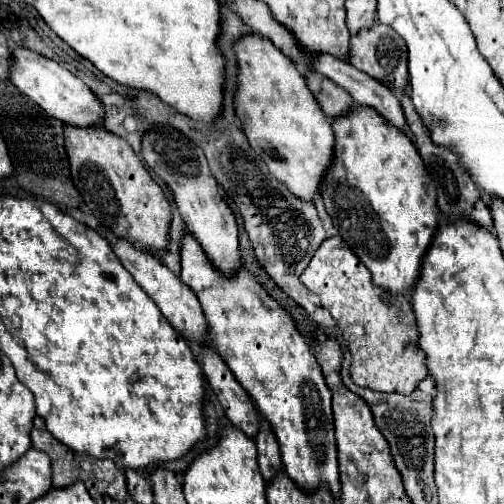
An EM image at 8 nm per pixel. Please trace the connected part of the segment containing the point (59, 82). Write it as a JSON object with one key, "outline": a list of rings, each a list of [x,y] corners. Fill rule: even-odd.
{"outline":[[[17,47],[13,51],[15,65],[11,67],[11,83],[31,97],[39,107],[47,111],[47,115],[63,121],[65,125],[77,125],[77,127],[89,127],[89,125],[101,125],[101,119],[105,117],[103,103],[95,97],[95,93],[71,71],[61,67],[57,61],[37,55],[35,51]]]}

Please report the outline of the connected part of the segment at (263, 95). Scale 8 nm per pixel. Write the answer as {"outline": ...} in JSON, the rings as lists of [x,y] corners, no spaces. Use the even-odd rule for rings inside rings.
{"outline":[[[259,35],[243,37],[237,45],[239,87],[235,111],[243,121],[245,135],[253,151],[267,163],[271,175],[281,181],[295,197],[315,203],[325,173],[333,161],[333,129],[317,99],[307,87],[305,77],[293,61],[285,57],[269,39]]]}

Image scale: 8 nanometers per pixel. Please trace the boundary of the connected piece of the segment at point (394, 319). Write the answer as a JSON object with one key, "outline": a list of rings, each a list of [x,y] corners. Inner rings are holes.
{"outline":[[[331,237],[321,243],[311,263],[303,271],[301,281],[311,293],[319,297],[319,305],[331,313],[331,317],[337,321],[337,327],[341,329],[343,339],[349,343],[349,351],[353,355],[351,375],[357,385],[371,387],[373,391],[385,391],[385,393],[397,391],[409,395],[417,387],[417,383],[427,377],[425,353],[421,353],[421,349],[417,347],[419,331],[415,323],[415,313],[411,311],[409,297],[389,297],[383,289],[375,287],[371,283],[369,269],[357,259],[357,255],[347,247],[347,243],[341,237]]]}

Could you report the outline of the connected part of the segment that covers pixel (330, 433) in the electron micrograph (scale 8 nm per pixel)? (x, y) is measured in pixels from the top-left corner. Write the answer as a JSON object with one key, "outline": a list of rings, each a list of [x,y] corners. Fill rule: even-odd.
{"outline":[[[185,235],[183,237],[183,247],[181,247],[181,281],[185,281],[185,285],[189,285],[195,295],[199,297],[199,303],[203,307],[203,313],[205,313],[205,319],[209,323],[209,329],[211,329],[211,339],[213,339],[213,345],[217,349],[217,353],[223,357],[223,361],[229,365],[229,369],[233,371],[235,379],[247,389],[247,393],[253,397],[257,409],[261,411],[261,415],[265,417],[265,421],[269,421],[277,441],[279,441],[279,449],[281,449],[281,457],[283,457],[283,469],[285,473],[289,473],[289,477],[293,477],[293,481],[297,481],[297,485],[301,485],[301,489],[313,489],[313,485],[329,485],[329,491],[333,493],[335,499],[339,499],[339,489],[341,489],[341,483],[339,483],[339,465],[337,465],[337,443],[335,443],[335,427],[333,427],[333,409],[331,409],[331,389],[325,385],[325,379],[323,379],[323,373],[321,373],[321,367],[315,359],[315,355],[311,353],[309,345],[305,343],[303,335],[297,331],[291,315],[273,299],[267,295],[267,291],[255,281],[255,277],[247,271],[241,271],[237,273],[237,277],[221,277],[221,273],[217,273],[211,265],[211,261],[205,257],[201,245],[197,243],[197,239],[193,235]]]}

